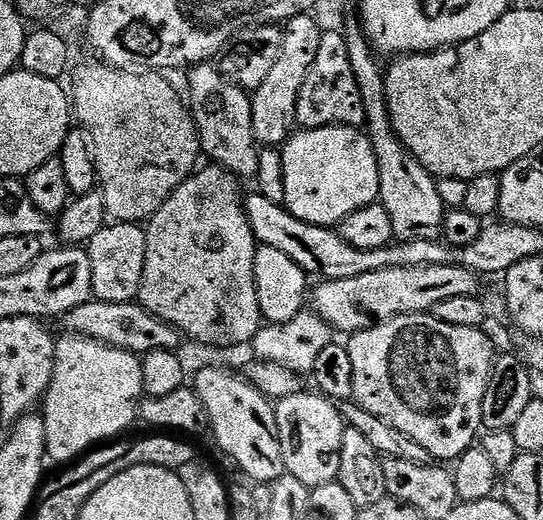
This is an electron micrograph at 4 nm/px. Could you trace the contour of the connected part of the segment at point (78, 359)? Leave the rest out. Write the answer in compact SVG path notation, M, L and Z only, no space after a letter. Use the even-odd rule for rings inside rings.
M64 335L57 340L54 375L42 398L47 456L51 460L71 463L131 427L145 396L140 362L137 354L90 337Z

